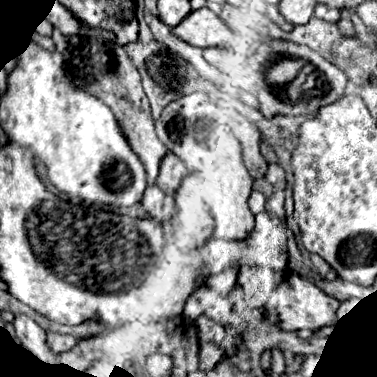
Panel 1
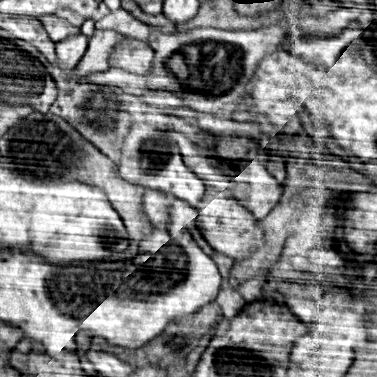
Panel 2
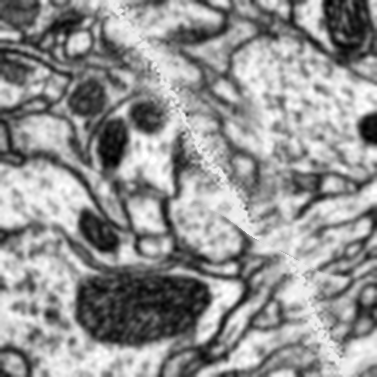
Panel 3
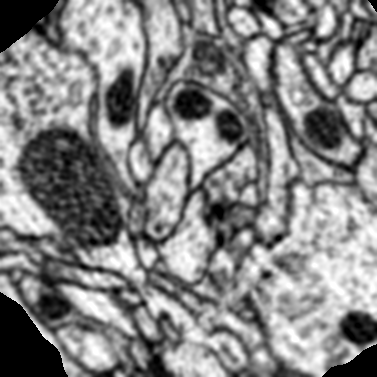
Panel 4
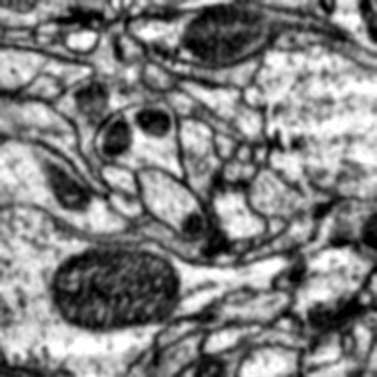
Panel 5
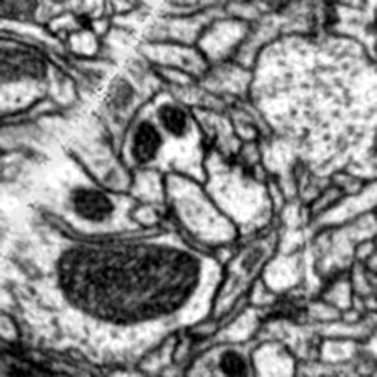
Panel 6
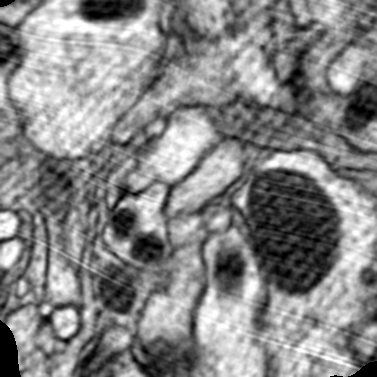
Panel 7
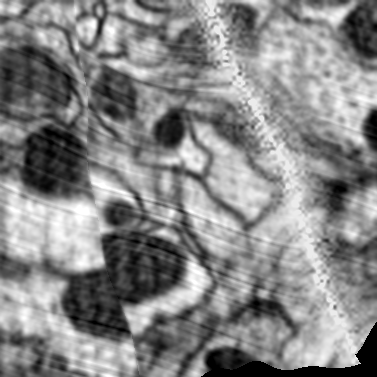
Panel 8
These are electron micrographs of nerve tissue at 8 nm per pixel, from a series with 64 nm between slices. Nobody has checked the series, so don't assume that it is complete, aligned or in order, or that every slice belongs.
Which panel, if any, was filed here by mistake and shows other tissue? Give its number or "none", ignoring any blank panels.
none

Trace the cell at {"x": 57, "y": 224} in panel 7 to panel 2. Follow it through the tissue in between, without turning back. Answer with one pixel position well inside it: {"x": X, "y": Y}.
{"x": 95, "y": 61}

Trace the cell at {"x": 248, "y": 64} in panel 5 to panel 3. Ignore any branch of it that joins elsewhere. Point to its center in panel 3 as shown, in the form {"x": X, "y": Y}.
{"x": 215, "y": 51}

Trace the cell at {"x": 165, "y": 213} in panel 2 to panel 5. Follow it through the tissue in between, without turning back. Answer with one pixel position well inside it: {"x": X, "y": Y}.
{"x": 118, "y": 179}

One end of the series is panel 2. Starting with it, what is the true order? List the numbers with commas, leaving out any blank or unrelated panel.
2, 8, 1, 7, 6, 3, 4, 5

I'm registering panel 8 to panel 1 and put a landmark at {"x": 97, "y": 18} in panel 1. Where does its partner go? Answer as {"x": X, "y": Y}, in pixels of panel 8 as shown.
{"x": 38, "y": 111}

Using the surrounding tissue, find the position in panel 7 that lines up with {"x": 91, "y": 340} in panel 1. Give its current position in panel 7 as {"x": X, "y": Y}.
{"x": 353, "y": 164}

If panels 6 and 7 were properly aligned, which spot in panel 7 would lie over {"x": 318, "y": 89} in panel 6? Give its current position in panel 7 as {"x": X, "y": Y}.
{"x": 70, "y": 99}

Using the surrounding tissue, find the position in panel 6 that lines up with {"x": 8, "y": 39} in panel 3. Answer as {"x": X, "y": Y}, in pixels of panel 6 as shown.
{"x": 7, "y": 32}

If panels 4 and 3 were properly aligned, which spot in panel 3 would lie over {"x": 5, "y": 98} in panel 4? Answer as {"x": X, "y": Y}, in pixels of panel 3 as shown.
{"x": 23, "y": 313}

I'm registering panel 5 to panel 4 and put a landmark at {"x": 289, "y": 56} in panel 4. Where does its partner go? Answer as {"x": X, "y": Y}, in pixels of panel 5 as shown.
{"x": 131, "y": 26}

